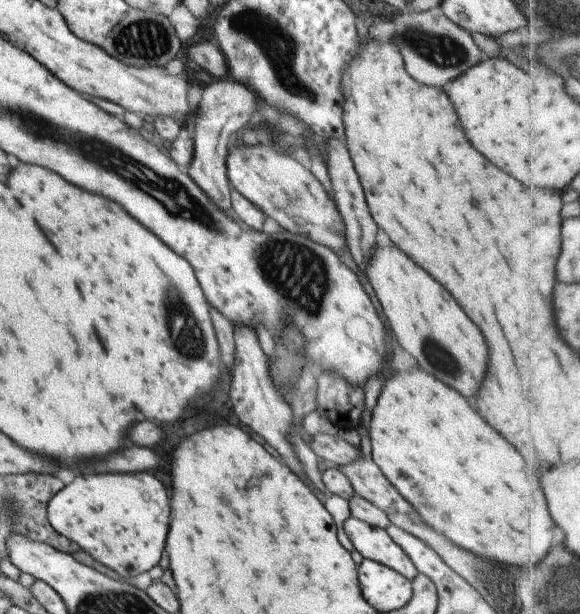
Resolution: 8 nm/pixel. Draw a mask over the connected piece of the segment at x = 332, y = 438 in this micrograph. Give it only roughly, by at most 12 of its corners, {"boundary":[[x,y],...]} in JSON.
{"boundary":[[314,434],[309,448],[332,466],[361,458],[361,446]]}

